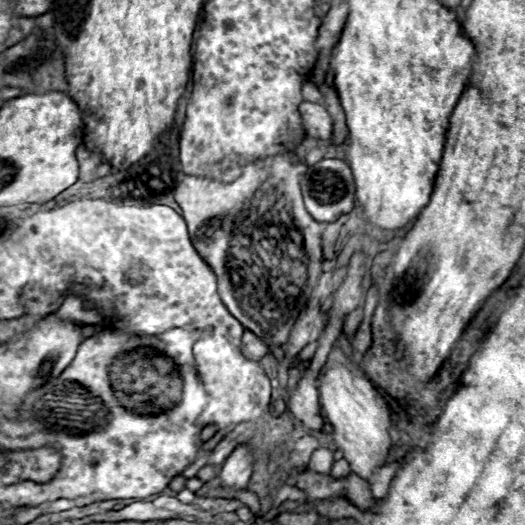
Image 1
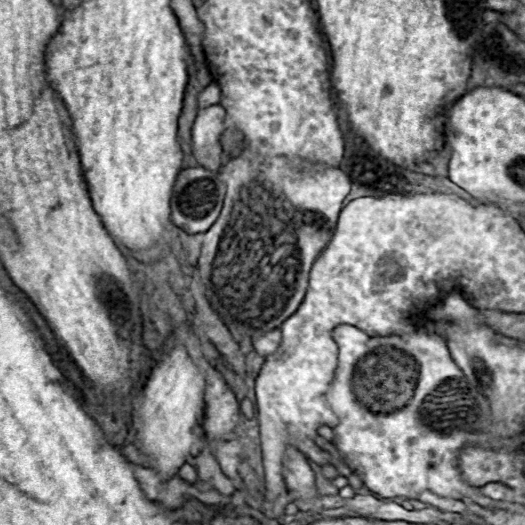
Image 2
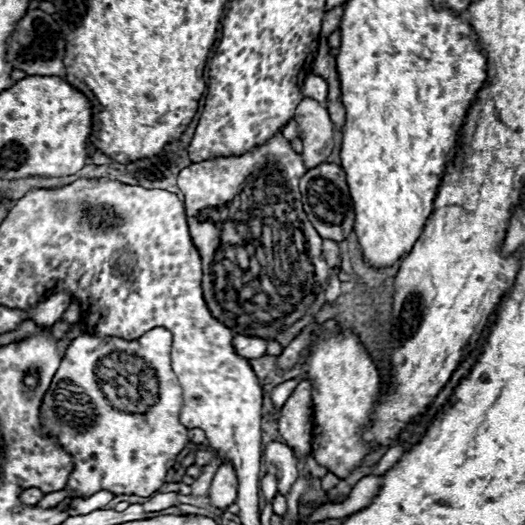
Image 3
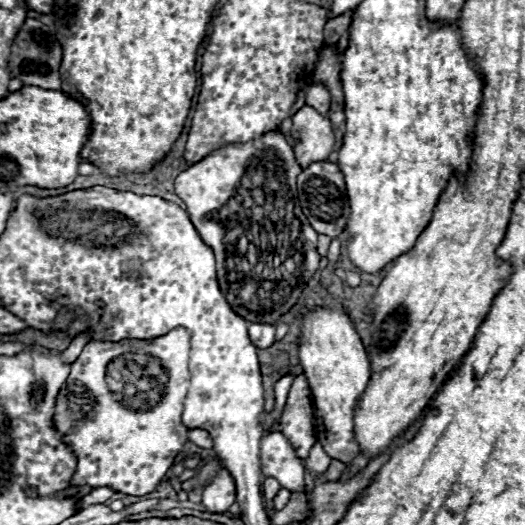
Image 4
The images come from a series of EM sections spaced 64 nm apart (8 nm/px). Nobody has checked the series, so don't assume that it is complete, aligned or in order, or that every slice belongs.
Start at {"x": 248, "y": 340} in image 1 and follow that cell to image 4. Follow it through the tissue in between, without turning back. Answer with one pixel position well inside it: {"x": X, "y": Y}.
{"x": 262, "y": 336}

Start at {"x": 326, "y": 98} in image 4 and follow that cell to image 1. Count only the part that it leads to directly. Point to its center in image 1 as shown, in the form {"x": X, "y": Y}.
{"x": 307, "y": 89}

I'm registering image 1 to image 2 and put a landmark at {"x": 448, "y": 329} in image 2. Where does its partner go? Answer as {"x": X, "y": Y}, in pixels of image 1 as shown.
{"x": 77, "y": 333}

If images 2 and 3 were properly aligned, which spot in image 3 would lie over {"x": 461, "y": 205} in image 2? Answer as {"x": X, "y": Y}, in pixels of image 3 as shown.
{"x": 69, "y": 192}

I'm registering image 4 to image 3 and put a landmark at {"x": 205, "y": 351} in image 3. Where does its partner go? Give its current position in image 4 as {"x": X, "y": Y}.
{"x": 221, "y": 345}

